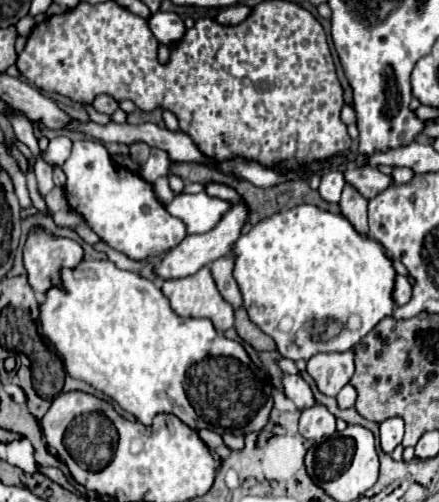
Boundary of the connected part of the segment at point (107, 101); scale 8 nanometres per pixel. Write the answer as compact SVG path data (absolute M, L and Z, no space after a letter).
M99 95L99 97L93 101L93 107L95 107L95 111L99 111L99 113L113 115L113 113L119 109L119 103L117 103L111 95Z

